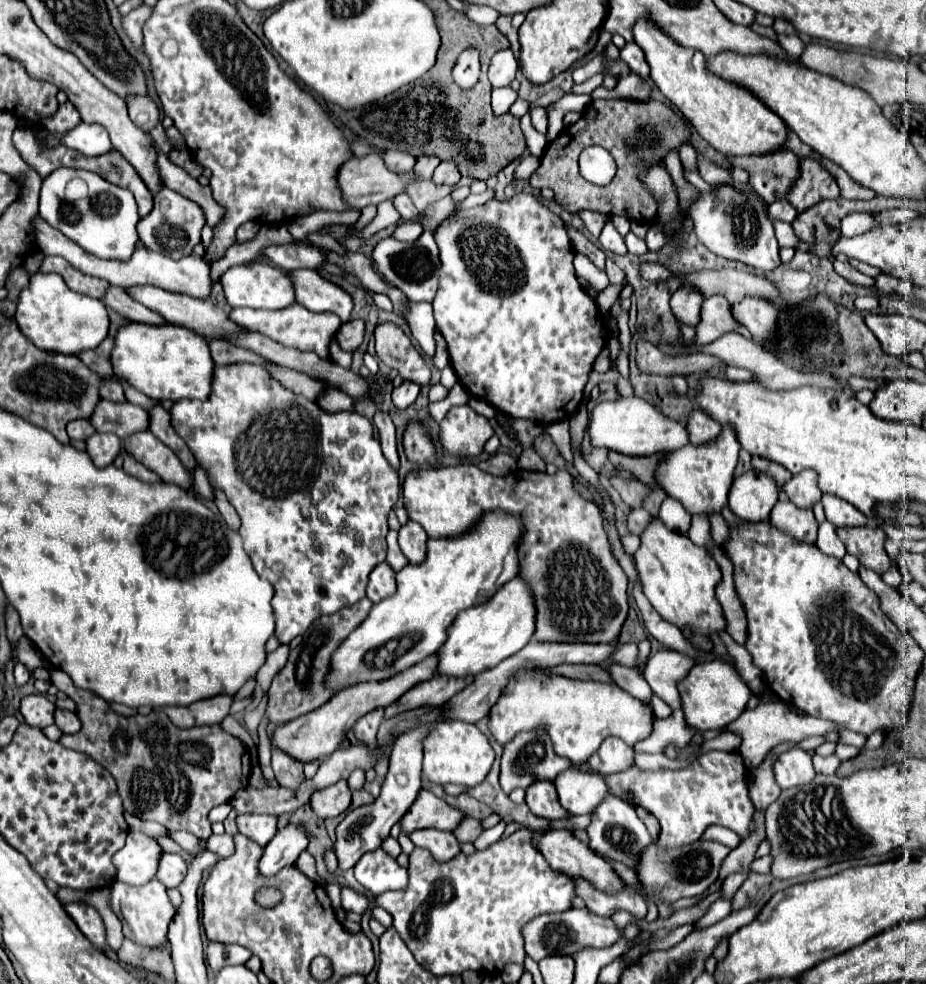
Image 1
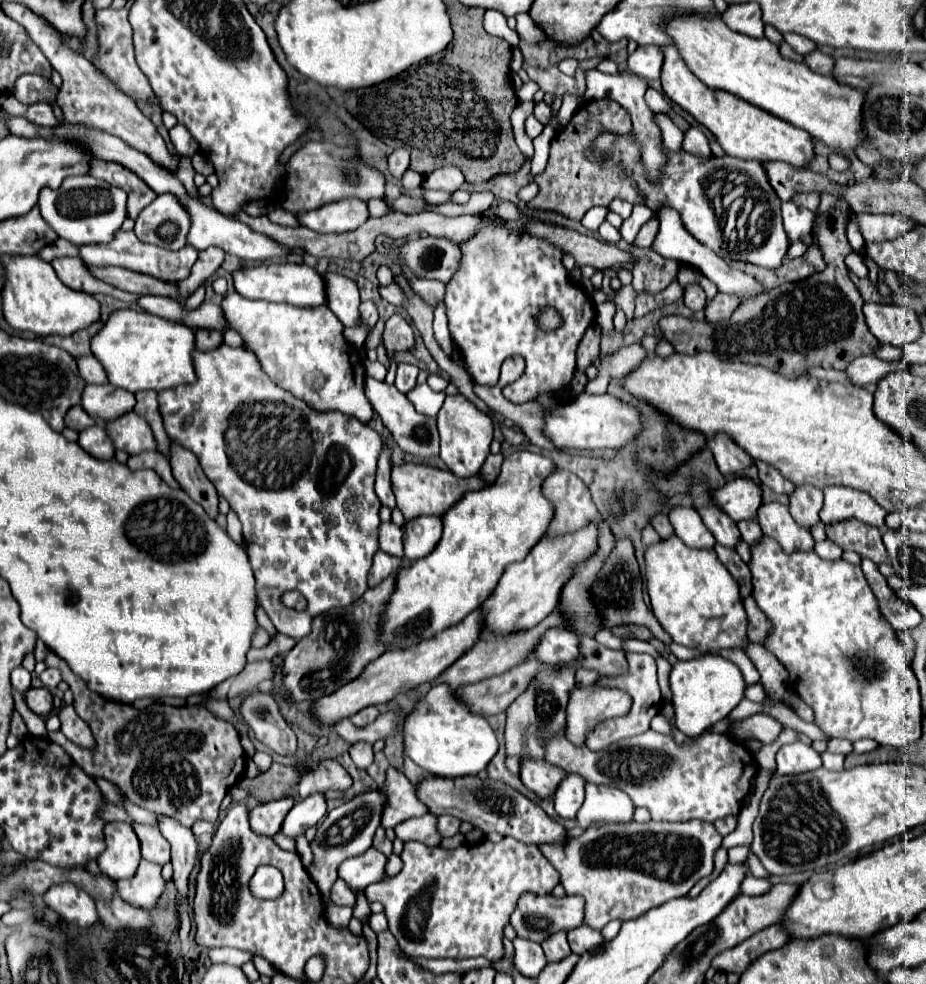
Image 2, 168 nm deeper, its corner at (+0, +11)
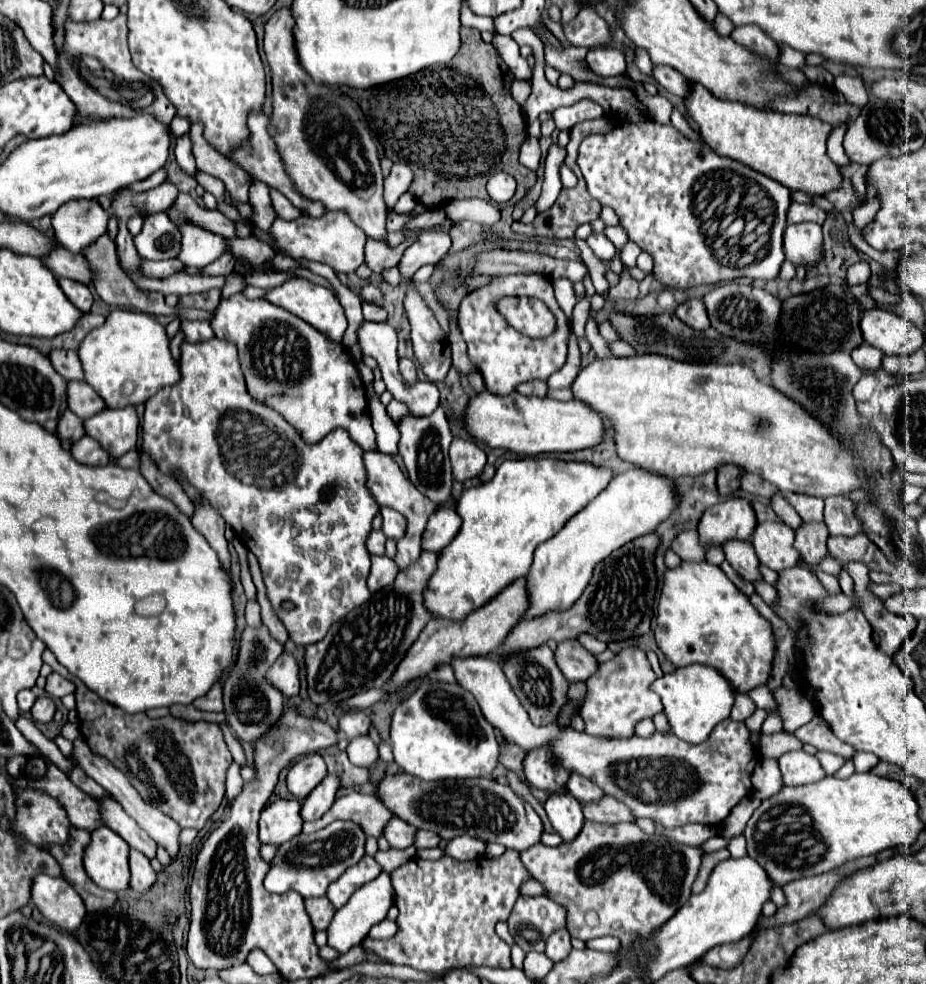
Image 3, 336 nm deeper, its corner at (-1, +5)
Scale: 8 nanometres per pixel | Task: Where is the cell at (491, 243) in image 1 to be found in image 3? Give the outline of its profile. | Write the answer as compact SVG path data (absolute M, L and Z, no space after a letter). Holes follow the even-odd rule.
M529 272L529 274L507 274L507 276L495 276L489 284L473 290L467 294L459 304L459 330L467 342L467 354L469 360L475 364L475 368L481 372L485 380L485 388L491 394L507 396L515 392L515 388L529 380L545 380L561 370L561 366L567 360L567 340L569 340L569 322L563 310L559 308L555 296L553 296L553 284L549 282L549 276L541 272ZM505 296L533 296L543 300L549 310L557 316L557 332L547 340L533 340L517 332L505 316L497 310L497 302Z

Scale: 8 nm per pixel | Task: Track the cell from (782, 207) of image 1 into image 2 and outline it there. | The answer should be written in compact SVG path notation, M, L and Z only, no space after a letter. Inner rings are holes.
M782 202L782 218L784 218L784 230L790 242L798 242L802 240L802 236L812 234L816 214L792 202Z

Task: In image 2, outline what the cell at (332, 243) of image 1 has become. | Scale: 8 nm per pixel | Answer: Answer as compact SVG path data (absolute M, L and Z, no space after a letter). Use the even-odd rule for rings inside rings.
M272 210L272 212L268 214L268 218L270 218L272 222L276 222L276 224L286 222L286 224L290 224L290 226L298 226L296 216L294 216L292 212L288 212L288 210Z

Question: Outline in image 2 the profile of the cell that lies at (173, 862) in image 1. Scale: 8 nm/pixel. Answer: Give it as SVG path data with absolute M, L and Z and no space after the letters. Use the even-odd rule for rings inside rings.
M134 822L132 828L140 840L140 854L144 860L156 862L160 866L170 862L170 844L160 836L160 832L154 826Z

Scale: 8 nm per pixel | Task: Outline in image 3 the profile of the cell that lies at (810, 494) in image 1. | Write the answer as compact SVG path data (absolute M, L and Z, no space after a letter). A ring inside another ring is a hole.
M803 522L795 530L795 548L801 552L801 560L809 566L817 566L827 556L825 540L829 532L821 522Z

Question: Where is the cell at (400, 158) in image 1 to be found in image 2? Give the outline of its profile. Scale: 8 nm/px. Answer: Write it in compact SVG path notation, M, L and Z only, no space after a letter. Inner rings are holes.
M398 148L388 156L388 166L390 166L390 174L394 178L402 178L402 174L408 170L410 166L410 156L406 148Z

